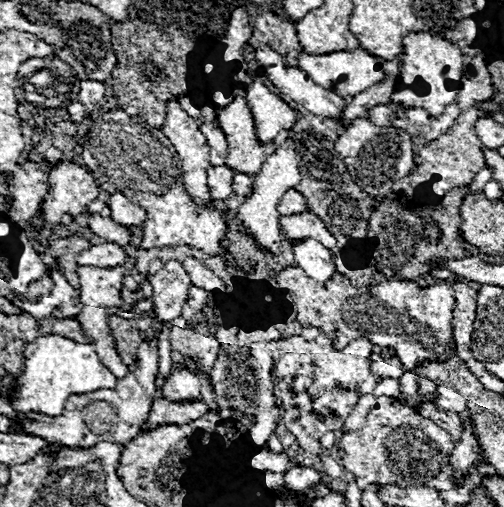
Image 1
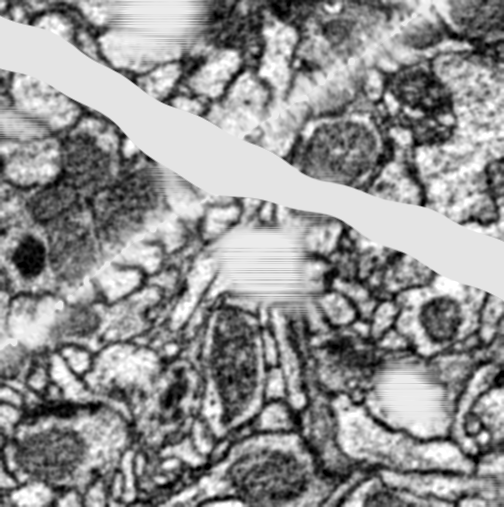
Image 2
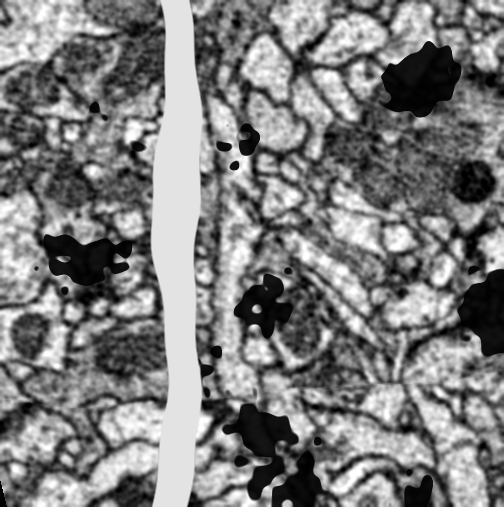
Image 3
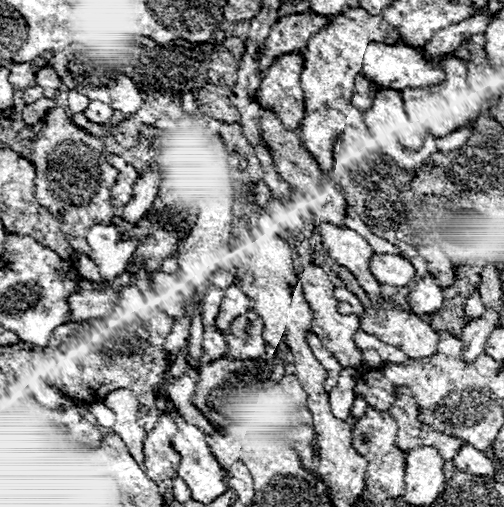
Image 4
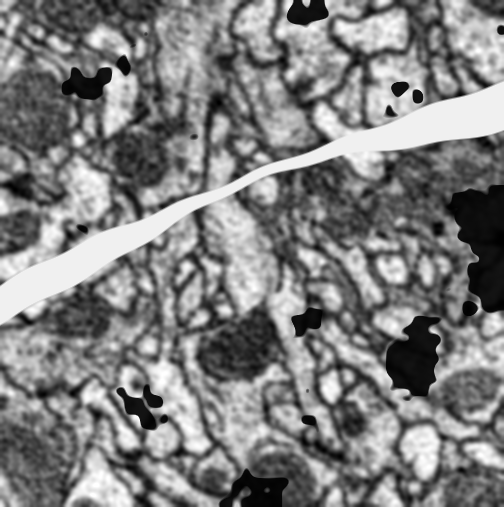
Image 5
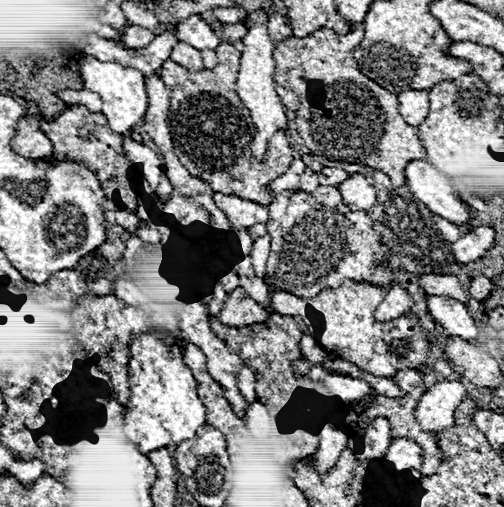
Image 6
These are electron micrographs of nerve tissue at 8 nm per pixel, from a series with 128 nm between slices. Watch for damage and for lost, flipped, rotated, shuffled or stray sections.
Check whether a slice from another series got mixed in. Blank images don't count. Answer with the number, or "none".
none

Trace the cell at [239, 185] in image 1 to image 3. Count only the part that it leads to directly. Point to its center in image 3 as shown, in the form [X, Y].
[289, 172]

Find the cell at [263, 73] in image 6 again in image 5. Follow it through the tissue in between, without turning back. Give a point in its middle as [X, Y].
[252, 270]

